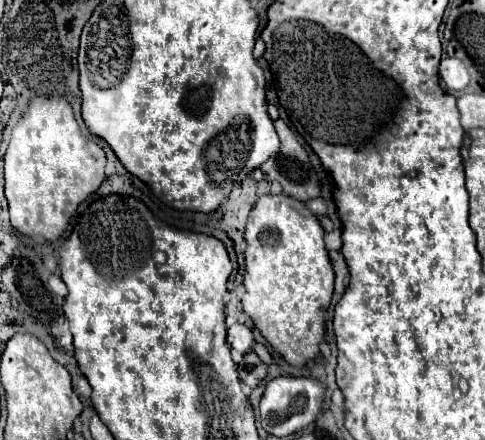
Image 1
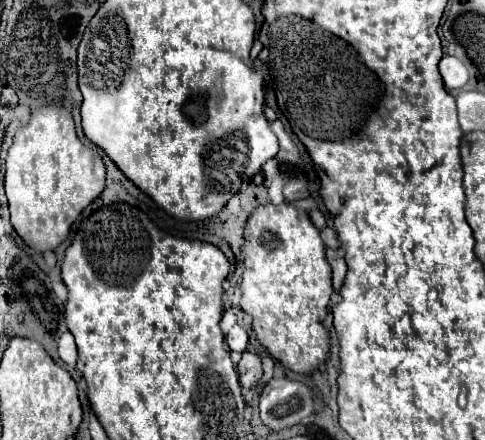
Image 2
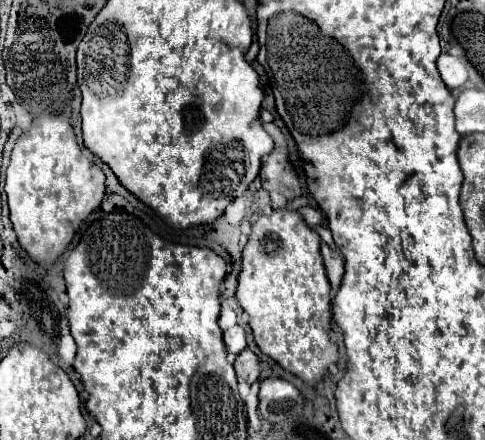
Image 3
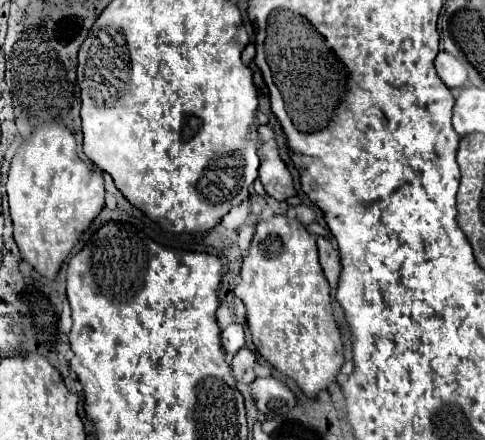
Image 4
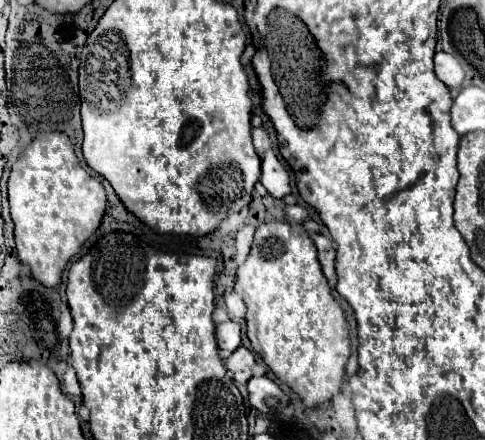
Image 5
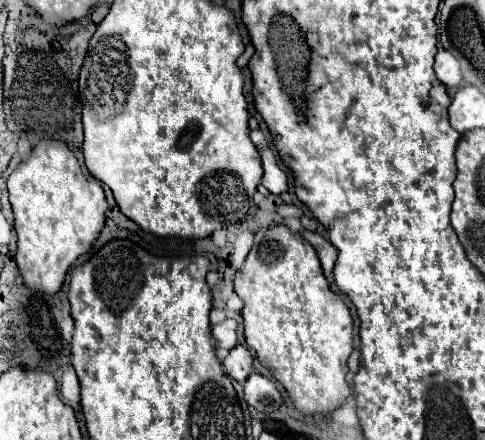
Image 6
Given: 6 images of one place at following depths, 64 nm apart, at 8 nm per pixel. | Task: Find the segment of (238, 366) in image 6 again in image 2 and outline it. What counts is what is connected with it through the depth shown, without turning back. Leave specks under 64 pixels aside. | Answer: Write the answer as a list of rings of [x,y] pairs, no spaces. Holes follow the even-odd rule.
[[[246,350],[242,354],[242,360],[238,362],[238,374],[240,374],[240,384],[246,388],[254,388],[258,384],[258,380],[262,378],[262,362],[258,358],[258,354]]]

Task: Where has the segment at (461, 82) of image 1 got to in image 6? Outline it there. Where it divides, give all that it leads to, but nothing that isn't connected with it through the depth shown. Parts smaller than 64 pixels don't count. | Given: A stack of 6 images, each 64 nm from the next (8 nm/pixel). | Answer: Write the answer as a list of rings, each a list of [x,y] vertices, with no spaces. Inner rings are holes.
[[[440,50],[436,54],[436,64],[434,64],[434,72],[438,76],[438,80],[446,86],[460,86],[462,82],[462,72],[460,72],[460,64],[458,60],[446,52],[446,50]]]

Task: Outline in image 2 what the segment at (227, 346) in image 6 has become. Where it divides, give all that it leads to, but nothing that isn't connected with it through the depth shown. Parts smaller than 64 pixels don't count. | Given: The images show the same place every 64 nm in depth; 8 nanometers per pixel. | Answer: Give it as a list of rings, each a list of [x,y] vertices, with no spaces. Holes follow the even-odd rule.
[[[232,326],[230,332],[226,334],[226,342],[230,346],[230,350],[236,350],[236,352],[244,352],[248,348],[248,332],[242,328],[242,326]]]

